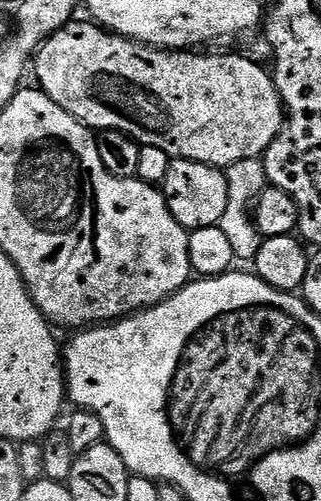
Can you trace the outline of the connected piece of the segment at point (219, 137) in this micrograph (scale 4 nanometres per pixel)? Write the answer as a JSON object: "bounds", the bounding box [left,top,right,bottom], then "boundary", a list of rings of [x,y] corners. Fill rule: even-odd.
{"bounds":[32,20,284,168],"boundary":[[[71,20],[66,26],[60,28],[52,34],[41,47],[39,47],[36,57],[32,62],[32,70],[38,73],[37,85],[49,98],[56,100],[64,112],[76,116],[86,126],[95,132],[104,130],[115,130],[124,132],[130,139],[139,146],[151,146],[160,148],[168,152],[171,160],[176,158],[187,158],[196,160],[200,164],[217,166],[219,168],[229,168],[240,160],[249,158],[261,159],[266,150],[276,140],[276,136],[281,132],[284,125],[284,111],[282,108],[282,97],[278,95],[278,89],[274,83],[271,71],[266,70],[258,62],[253,62],[250,58],[245,58],[242,54],[206,54],[210,52],[191,52],[190,50],[164,50],[157,46],[148,46],[145,42],[133,42],[130,38],[122,38],[119,34],[111,34],[109,30],[102,29],[97,22],[85,20],[78,22]]]}

